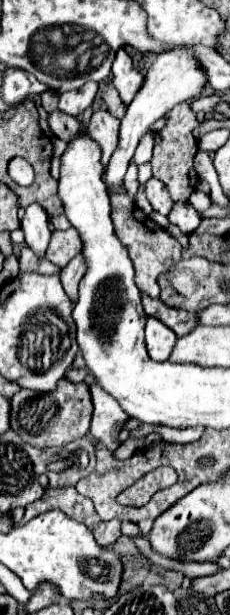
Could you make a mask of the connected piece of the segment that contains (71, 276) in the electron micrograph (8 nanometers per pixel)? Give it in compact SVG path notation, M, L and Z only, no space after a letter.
M80 253L76 259L72 259L72 261L62 269L62 273L60 273L64 291L68 293L68 297L70 297L72 301L78 299L78 283L80 283L80 279L84 277L84 273L86 273L86 263L84 263L82 253Z

